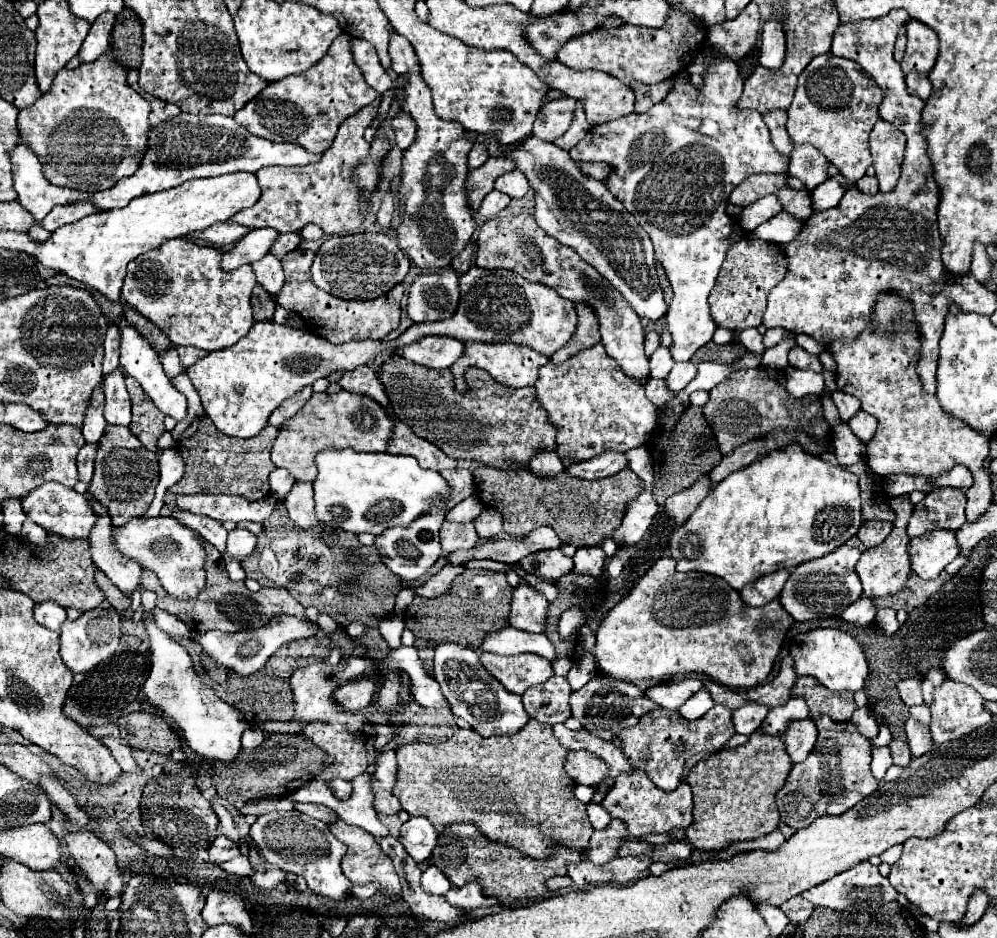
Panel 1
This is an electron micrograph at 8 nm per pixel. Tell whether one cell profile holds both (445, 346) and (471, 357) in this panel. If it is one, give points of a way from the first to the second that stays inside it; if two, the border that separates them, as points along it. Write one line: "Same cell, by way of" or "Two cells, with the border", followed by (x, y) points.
Two cells, with the border (450, 368), (451, 365), (454, 365), (457, 362), (457, 359), (460, 359), (463, 356), (464, 342)

